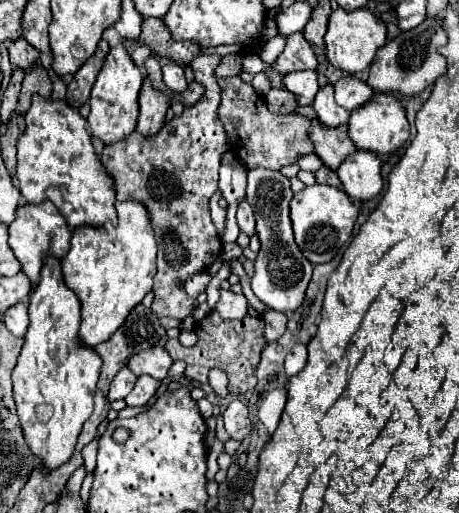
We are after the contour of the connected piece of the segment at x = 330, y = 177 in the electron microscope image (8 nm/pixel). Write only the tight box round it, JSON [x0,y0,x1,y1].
[315,167,341,189]

